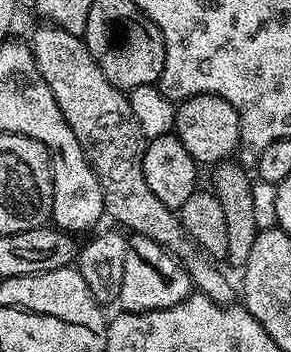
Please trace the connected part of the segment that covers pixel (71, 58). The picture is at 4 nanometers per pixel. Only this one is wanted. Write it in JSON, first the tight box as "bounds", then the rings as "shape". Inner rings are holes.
{"bounds":[30,26,238,304],"shape":[[[40,26],[44,27],[38,28],[30,38],[32,56],[38,65],[38,73],[42,73],[42,81],[50,85],[50,93],[54,93],[58,109],[62,109],[62,117],[66,117],[66,125],[74,129],[74,137],[78,137],[82,153],[96,170],[104,190],[105,216],[109,220],[112,218],[116,222],[113,224],[119,225],[125,232],[150,237],[150,241],[167,249],[186,269],[193,288],[199,294],[210,297],[210,301],[215,303],[235,304],[238,299],[237,284],[235,287],[216,268],[219,266],[189,239],[180,224],[179,214],[173,208],[162,205],[162,201],[150,193],[144,172],[146,140],[142,129],[138,129],[138,121],[134,121],[127,94],[113,85],[106,73],[102,73],[81,36],[66,33],[61,27]]]}

